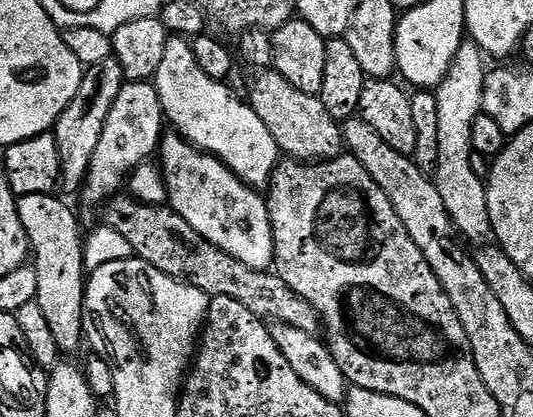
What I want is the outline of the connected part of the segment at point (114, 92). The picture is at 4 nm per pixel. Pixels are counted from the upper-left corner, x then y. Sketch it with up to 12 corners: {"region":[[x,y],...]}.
{"region":[[117,59],[84,68],[51,134],[62,188],[85,186],[103,125],[127,82]]}

